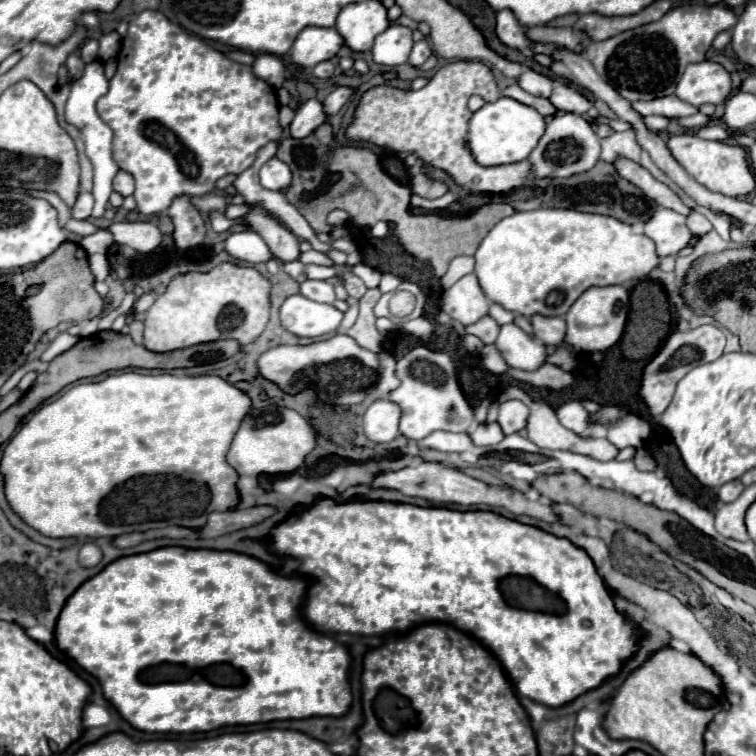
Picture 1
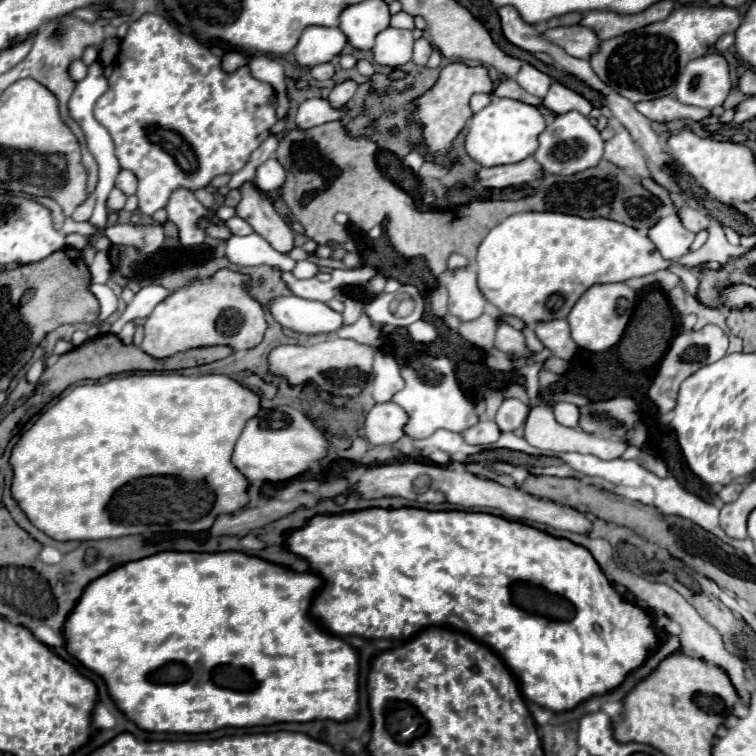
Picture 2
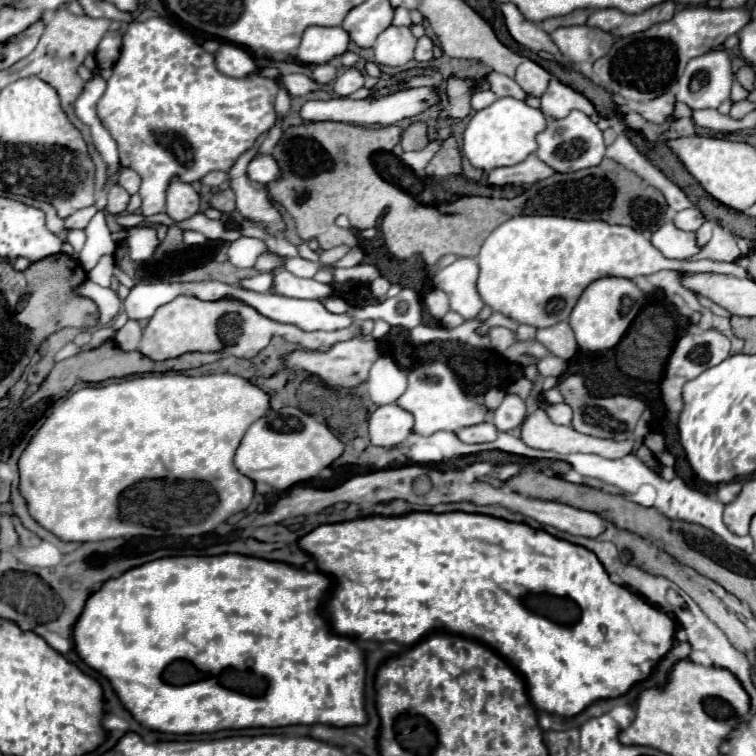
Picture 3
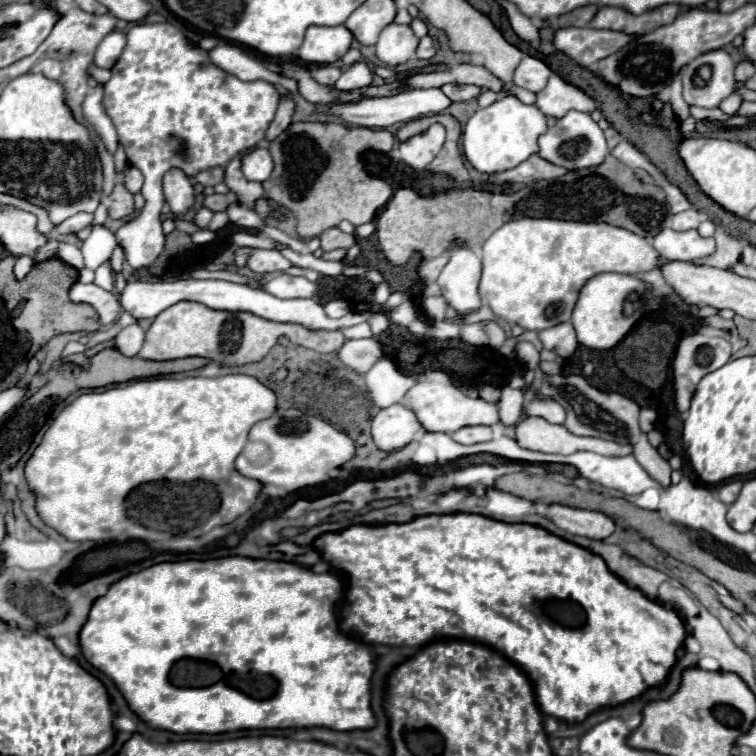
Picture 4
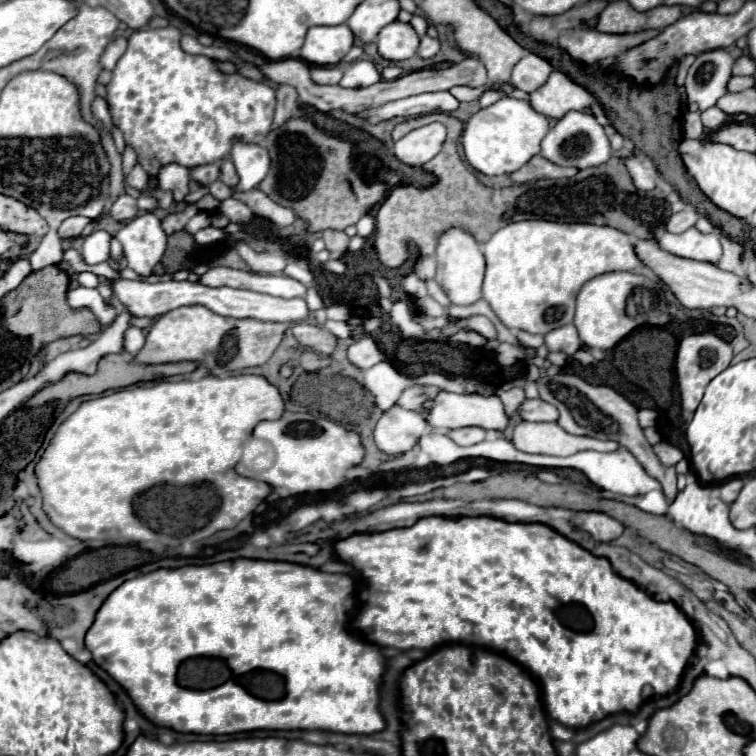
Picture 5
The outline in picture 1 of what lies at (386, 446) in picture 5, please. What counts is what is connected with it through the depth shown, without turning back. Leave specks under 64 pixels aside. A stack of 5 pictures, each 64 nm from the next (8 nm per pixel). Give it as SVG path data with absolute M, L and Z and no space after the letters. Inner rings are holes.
M376 400L364 414L364 434L372 442L392 442L400 430L400 406L390 400Z

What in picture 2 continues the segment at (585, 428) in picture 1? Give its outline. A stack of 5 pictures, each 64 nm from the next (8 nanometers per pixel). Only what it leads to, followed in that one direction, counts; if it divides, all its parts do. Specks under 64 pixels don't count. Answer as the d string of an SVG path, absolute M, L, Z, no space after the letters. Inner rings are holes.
M566 402L556 404L554 406L554 416L556 416L558 424L578 428L578 406L576 404L566 404Z

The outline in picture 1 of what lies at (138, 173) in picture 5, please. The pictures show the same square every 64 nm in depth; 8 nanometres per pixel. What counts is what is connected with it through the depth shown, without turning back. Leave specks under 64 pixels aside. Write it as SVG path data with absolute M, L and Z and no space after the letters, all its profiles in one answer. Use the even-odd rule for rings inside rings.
M120 170L116 174L116 178L114 178L114 190L120 192L122 196L130 196L134 192L134 178L132 178L132 174Z

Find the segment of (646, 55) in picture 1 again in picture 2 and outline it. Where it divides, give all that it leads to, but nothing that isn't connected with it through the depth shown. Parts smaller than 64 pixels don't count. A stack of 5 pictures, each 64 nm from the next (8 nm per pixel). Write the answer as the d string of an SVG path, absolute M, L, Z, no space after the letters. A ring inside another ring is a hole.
M688 4L668 16L664 22L644 26L636 32L604 40L600 50L590 58L594 74L616 94L628 98L630 102L654 100L674 92L676 74L684 66L706 54L706 48L712 48L720 36L736 32L742 24L742 16L734 8L726 6L698 6Z

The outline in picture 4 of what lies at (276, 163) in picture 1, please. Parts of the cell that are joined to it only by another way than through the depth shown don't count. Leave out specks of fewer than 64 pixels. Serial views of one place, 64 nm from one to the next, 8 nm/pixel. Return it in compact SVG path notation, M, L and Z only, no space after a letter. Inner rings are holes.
M254 148L252 152L240 154L242 174L248 182L264 182L272 174L272 158L266 148Z

